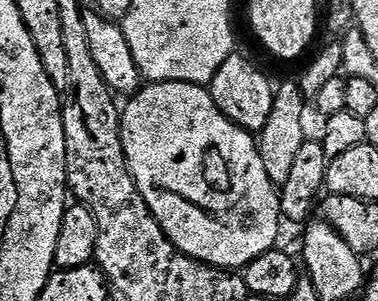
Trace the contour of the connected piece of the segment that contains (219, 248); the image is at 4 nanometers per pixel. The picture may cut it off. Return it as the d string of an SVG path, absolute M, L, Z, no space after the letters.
M154 81L145 84L132 99L120 113L122 151L132 180L144 177L144 181L148 181L148 177L152 177L152 185L160 185L160 197L148 197L144 185L137 185L136 189L172 244L194 261L229 271L243 270L262 254L275 250L282 224L277 194L252 189L252 185L269 184L257 138L235 125L202 85L189 81Z

